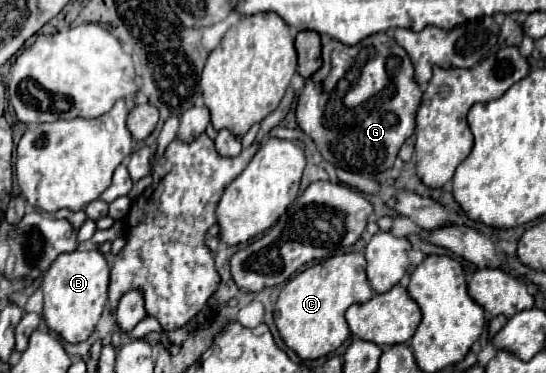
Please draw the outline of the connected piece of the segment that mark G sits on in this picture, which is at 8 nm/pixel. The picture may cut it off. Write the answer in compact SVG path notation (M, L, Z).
M375 33L361 43L347 47L337 39L323 45L323 65L307 81L297 103L297 125L315 141L321 157L333 165L361 175L377 175L393 167L397 151L415 129L415 113L421 103L421 89L415 81L415 69L407 51L389 39L387 33Z

